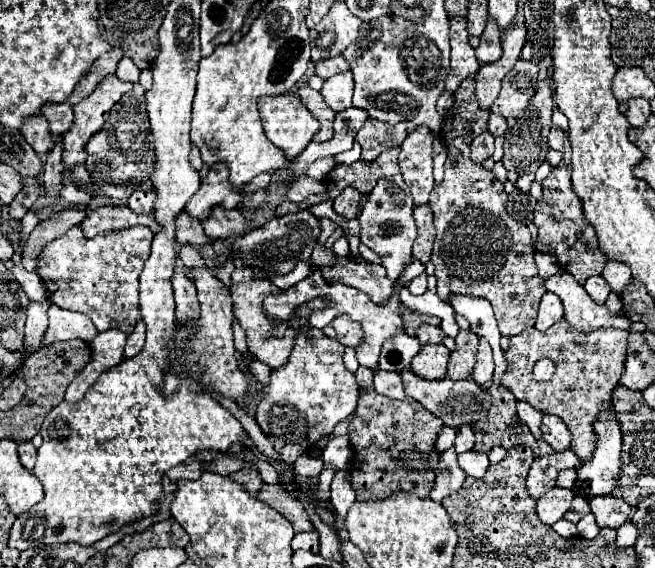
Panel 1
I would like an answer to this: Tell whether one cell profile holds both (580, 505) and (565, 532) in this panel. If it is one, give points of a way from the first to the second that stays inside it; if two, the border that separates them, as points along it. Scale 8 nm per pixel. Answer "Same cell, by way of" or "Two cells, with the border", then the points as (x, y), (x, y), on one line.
Two cells, with the border (564, 518), (570, 520), (570, 522), (577, 523)

